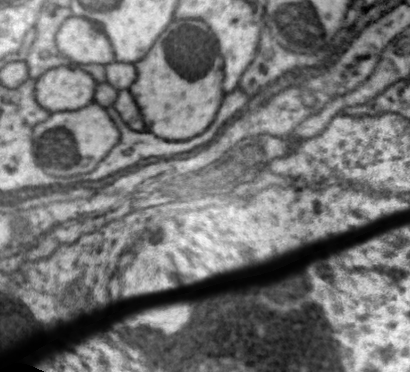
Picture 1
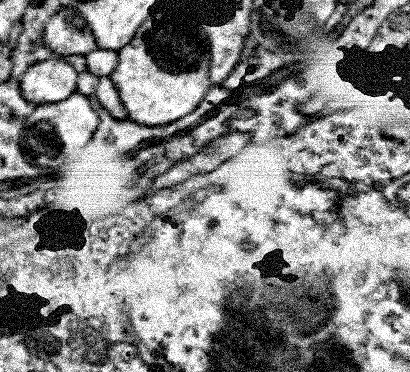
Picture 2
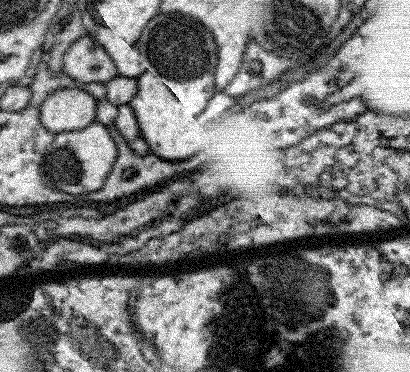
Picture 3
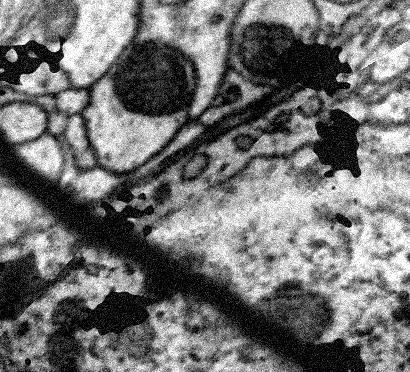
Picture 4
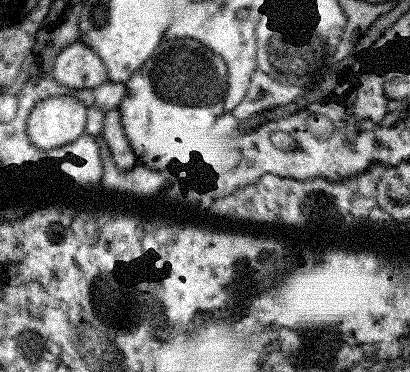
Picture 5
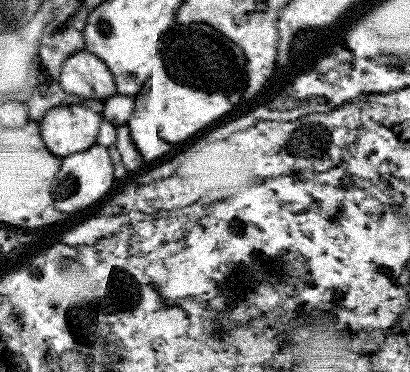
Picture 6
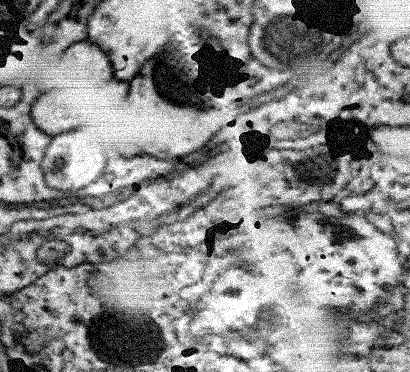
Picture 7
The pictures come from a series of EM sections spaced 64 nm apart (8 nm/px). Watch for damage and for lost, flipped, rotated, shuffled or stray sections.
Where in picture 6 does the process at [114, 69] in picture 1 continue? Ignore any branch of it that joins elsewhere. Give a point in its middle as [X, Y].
[120, 111]

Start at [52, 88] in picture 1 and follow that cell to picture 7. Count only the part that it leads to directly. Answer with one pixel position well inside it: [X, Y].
[60, 111]

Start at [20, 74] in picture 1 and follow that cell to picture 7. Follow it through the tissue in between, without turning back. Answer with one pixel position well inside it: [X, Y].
[10, 96]

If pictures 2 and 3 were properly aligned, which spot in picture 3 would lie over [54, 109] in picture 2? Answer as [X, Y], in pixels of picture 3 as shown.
[73, 133]

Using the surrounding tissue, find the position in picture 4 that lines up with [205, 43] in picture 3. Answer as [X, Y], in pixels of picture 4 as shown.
[181, 68]

